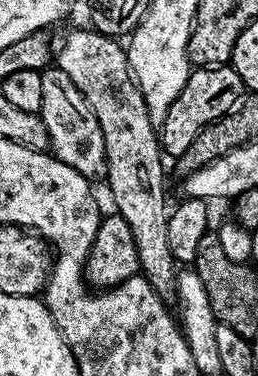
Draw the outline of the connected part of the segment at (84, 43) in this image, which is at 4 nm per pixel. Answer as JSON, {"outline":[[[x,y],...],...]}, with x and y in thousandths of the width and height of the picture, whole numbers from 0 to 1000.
{"outline":[[[364,74],[275,80],[244,125],[221,133],[221,181],[298,223],[298,245],[329,255],[329,277],[391,330],[407,372],[407,476],[430,503],[442,556],[516,617],[550,737],[601,769],[616,790],[682,790],[686,699],[655,660],[655,545],[632,519],[632,428],[640,412],[616,386],[609,338],[578,319],[562,266],[508,197],[492,136],[442,98],[384,88]]]}

